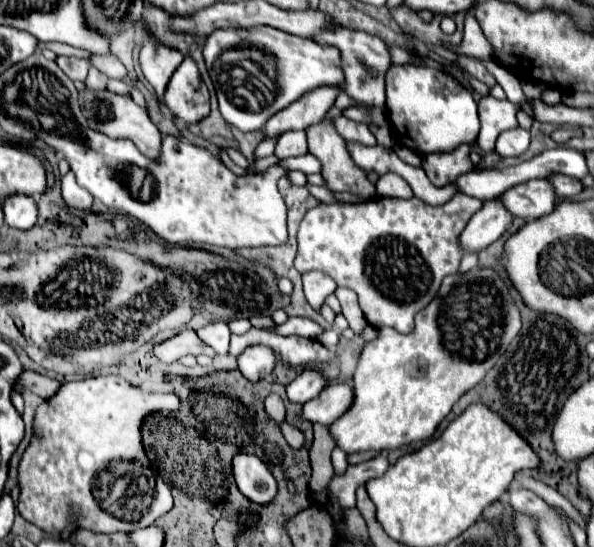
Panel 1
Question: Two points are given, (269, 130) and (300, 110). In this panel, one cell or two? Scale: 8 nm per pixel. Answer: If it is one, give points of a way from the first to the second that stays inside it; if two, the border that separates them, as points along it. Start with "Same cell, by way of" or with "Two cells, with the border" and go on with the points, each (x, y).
Same cell, by way of (278, 128)

